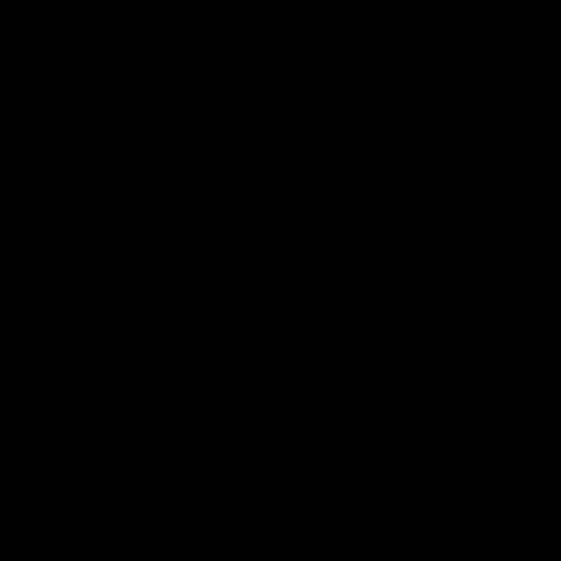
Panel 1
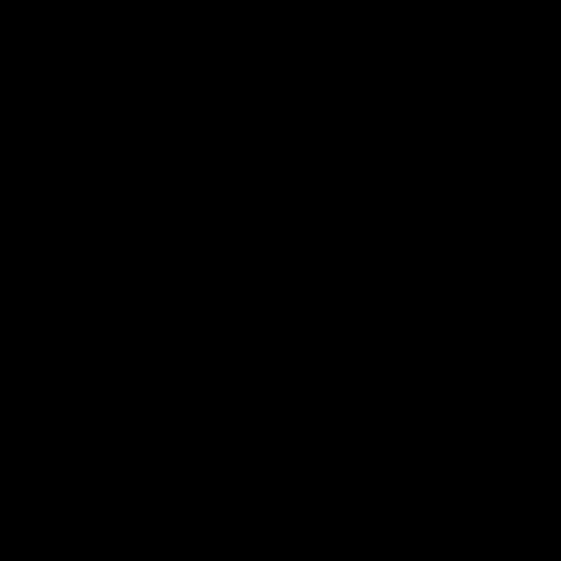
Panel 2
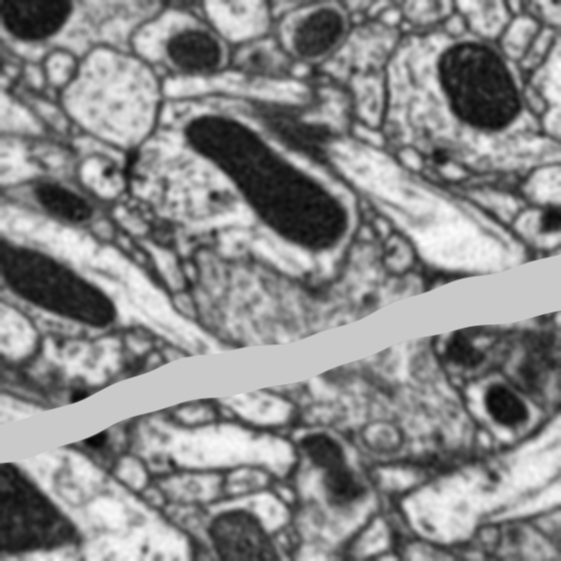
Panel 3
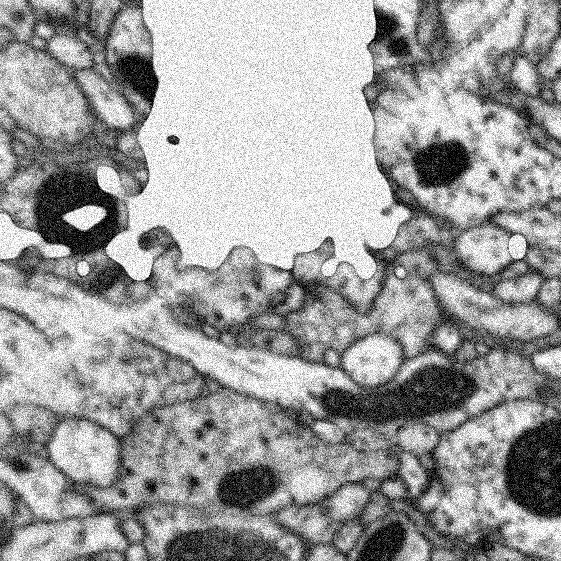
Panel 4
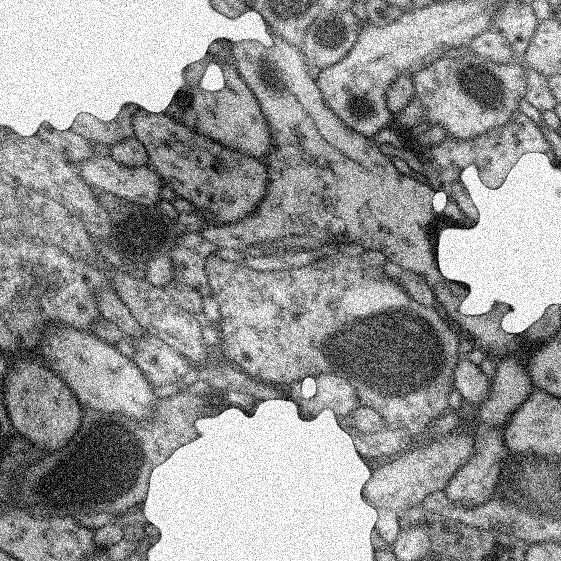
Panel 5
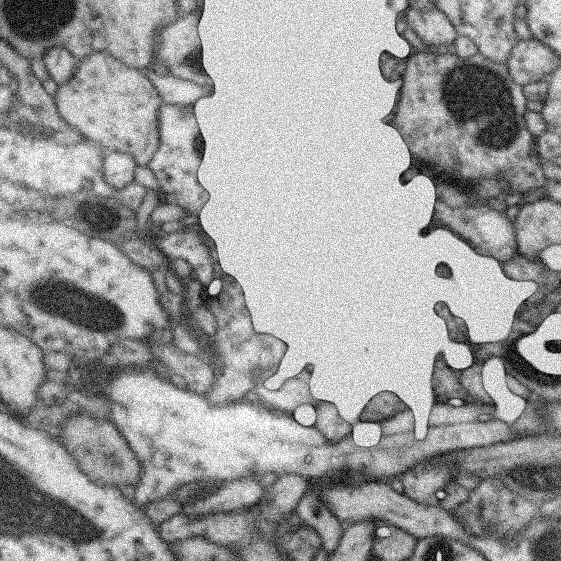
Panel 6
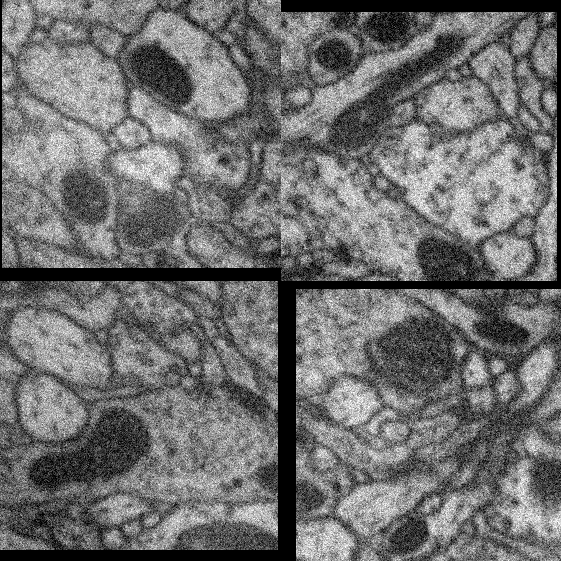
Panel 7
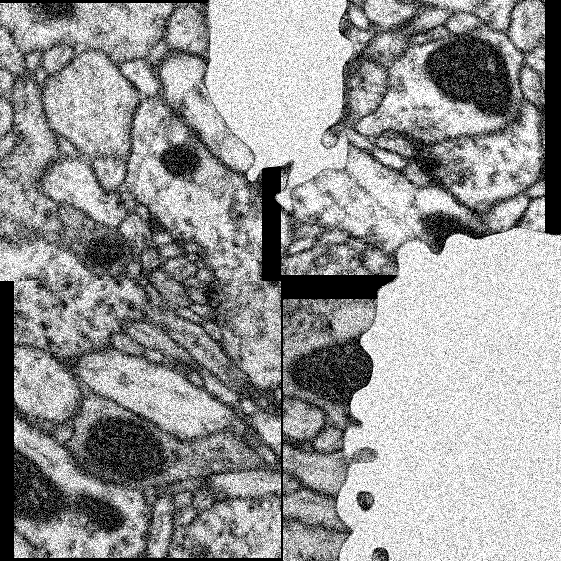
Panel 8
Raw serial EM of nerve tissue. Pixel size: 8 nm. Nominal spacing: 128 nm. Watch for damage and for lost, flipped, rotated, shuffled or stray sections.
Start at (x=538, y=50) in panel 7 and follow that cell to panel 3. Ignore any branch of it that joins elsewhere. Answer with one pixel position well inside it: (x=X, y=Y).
(x=517, y=42)

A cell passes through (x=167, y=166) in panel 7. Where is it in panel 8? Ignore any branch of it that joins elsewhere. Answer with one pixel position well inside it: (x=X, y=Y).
(x=74, y=183)

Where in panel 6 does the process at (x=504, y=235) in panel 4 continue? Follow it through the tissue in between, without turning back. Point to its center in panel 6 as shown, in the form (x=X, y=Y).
(x=545, y=228)

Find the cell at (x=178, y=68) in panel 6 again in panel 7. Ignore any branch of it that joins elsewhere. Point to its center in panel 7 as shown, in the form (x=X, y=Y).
(x=212, y=8)

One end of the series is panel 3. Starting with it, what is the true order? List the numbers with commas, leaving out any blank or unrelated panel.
3, 6, 8, 5, 7, 4

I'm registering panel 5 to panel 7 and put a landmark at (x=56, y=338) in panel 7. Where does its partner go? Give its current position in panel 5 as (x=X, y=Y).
(x=58, y=341)

